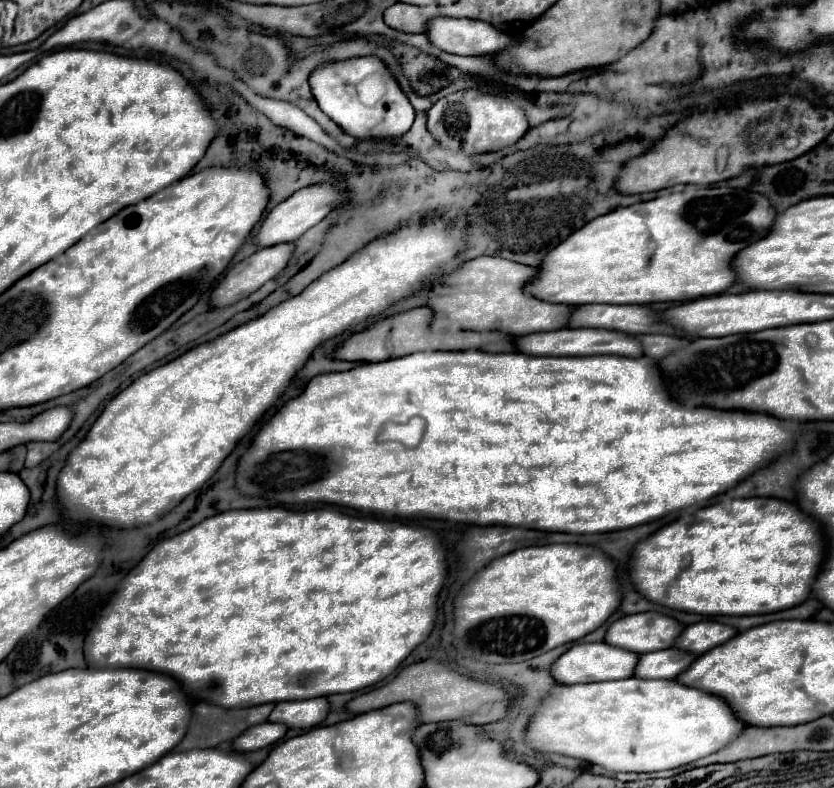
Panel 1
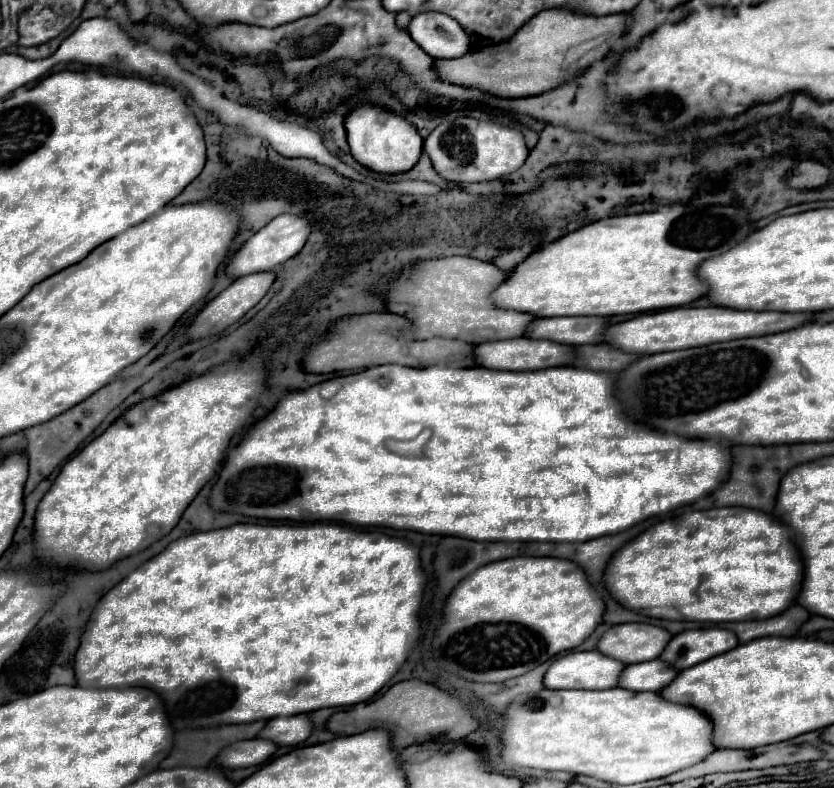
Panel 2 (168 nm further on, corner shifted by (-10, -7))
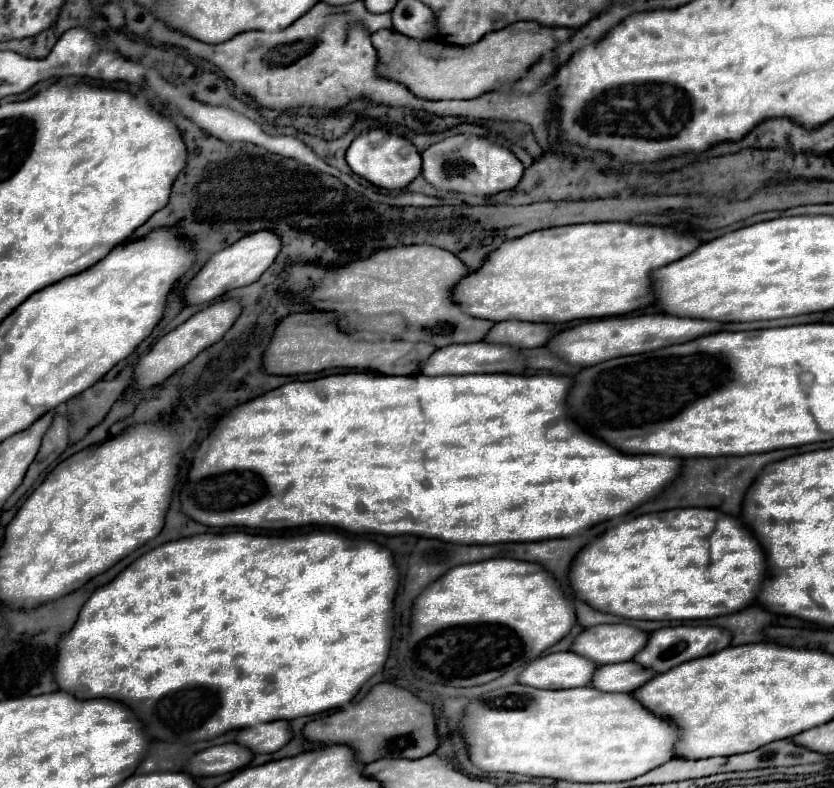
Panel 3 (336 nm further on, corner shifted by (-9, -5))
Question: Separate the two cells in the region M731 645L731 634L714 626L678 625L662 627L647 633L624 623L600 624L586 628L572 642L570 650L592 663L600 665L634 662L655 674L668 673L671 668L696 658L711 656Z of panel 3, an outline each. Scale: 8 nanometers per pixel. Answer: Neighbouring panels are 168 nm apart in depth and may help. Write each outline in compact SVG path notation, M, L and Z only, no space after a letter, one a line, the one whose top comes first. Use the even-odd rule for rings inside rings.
M624 623L600 624L586 628L572 642L570 650L600 665L632 661L644 649L649 633Z
M678 625L662 627L649 633L644 649L637 652L631 662L640 664L655 674L668 673L671 668L696 658L711 656L731 645L731 634L714 626Z

